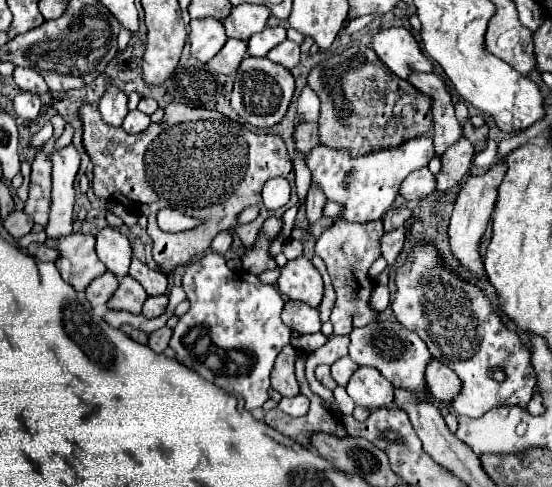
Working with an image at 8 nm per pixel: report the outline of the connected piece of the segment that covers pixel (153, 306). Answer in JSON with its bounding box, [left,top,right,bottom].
[143,294,167,318]

